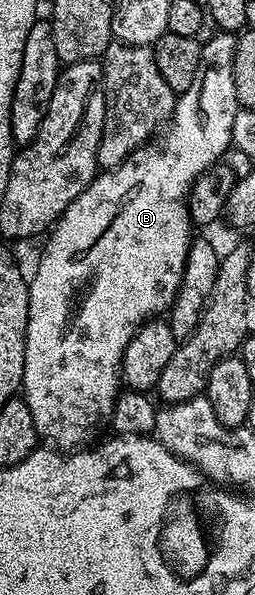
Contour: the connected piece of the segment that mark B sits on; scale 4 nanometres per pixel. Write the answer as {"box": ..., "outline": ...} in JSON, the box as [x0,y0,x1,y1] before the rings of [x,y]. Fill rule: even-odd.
{"box":[20,31,238,449],"outline":[[[218,31],[210,40],[202,43],[202,56],[200,57],[200,69],[196,81],[188,85],[186,91],[177,96],[174,104],[173,116],[165,128],[166,140],[162,147],[147,145],[139,147],[125,163],[113,169],[103,170],[94,176],[94,180],[86,186],[84,193],[64,209],[64,213],[58,218],[49,232],[50,240],[46,243],[46,248],[42,251],[42,256],[38,259],[38,268],[34,271],[34,279],[29,280],[28,286],[30,296],[28,297],[28,329],[26,330],[26,344],[24,345],[24,377],[20,388],[21,398],[26,400],[28,409],[32,409],[32,421],[36,421],[39,436],[46,435],[51,444],[62,449],[78,449],[83,445],[99,438],[98,430],[102,423],[109,424],[114,414],[114,406],[120,394],[120,384],[122,383],[122,355],[128,349],[128,345],[134,340],[134,334],[143,323],[151,317],[161,316],[169,312],[170,306],[174,304],[174,299],[178,296],[178,290],[182,284],[182,274],[184,265],[188,257],[188,249],[192,242],[190,227],[190,208],[188,206],[188,196],[191,186],[207,171],[215,166],[218,159],[232,147],[232,121],[238,112],[238,98],[236,97],[236,81],[234,80],[234,50],[238,44],[237,38],[231,32]]]}

